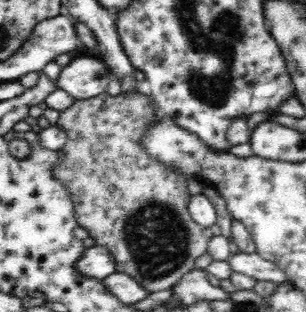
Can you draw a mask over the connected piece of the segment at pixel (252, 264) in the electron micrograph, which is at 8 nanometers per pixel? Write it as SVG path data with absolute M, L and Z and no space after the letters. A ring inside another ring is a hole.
M253 249L242 250L242 253L232 255L227 260L232 270L253 277L256 281L269 281L279 284L289 284L289 277L274 263L261 258Z

